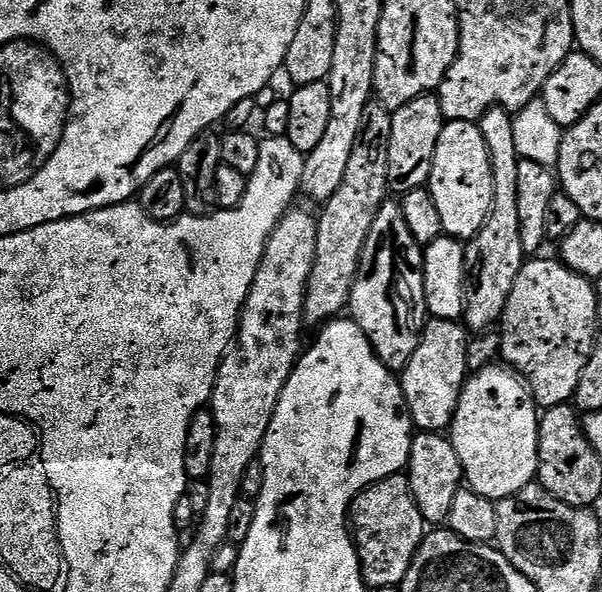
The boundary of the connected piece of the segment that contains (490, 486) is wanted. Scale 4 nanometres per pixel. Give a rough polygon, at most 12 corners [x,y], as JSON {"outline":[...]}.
{"outline":[[502,363],[468,379],[449,439],[498,502],[538,477],[540,415]]}

